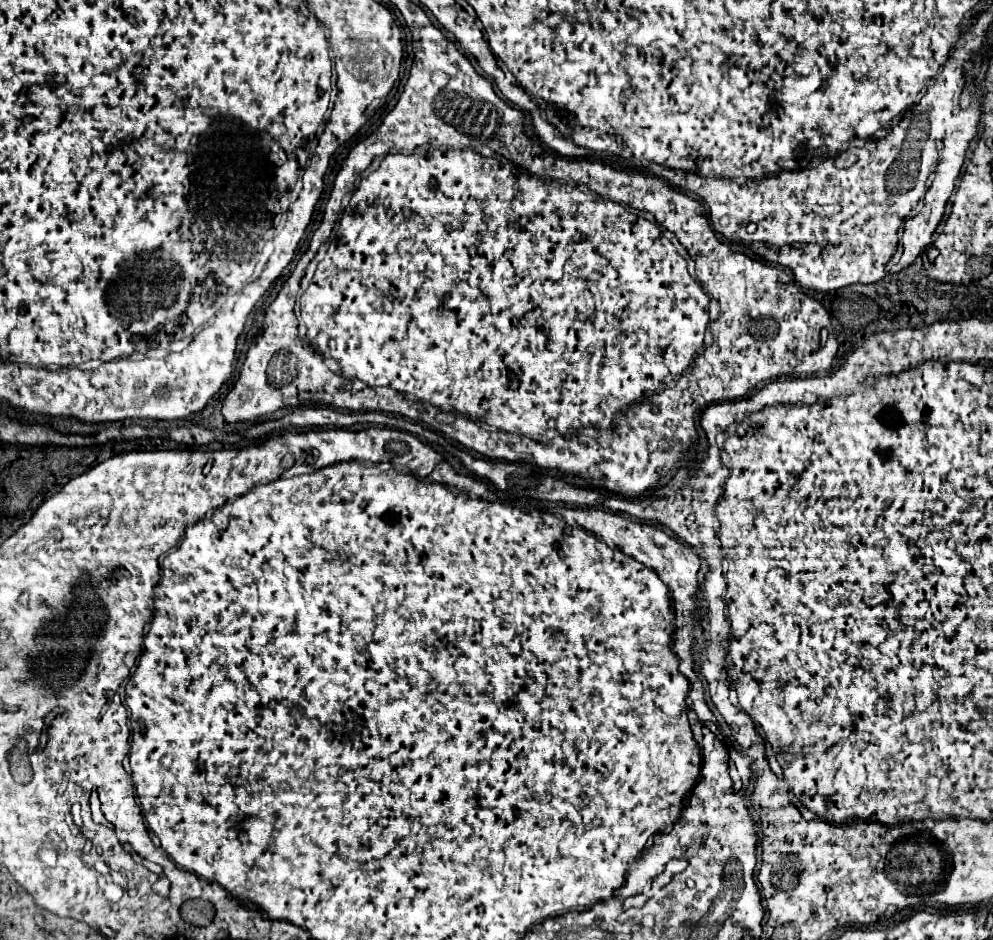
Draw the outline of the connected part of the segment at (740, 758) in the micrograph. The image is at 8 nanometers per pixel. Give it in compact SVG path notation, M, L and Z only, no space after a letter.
M731 750L729 753L730 759L733 761L742 782L744 782L745 787L748 786L751 777L752 777L752 770L751 770L751 759L743 755L742 753L739 753L735 750Z

